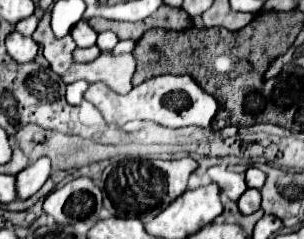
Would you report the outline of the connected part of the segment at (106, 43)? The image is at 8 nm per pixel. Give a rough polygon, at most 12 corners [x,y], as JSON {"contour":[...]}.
{"contour":[[103,31],[97,37],[99,49],[113,49],[117,35],[113,31]]}

